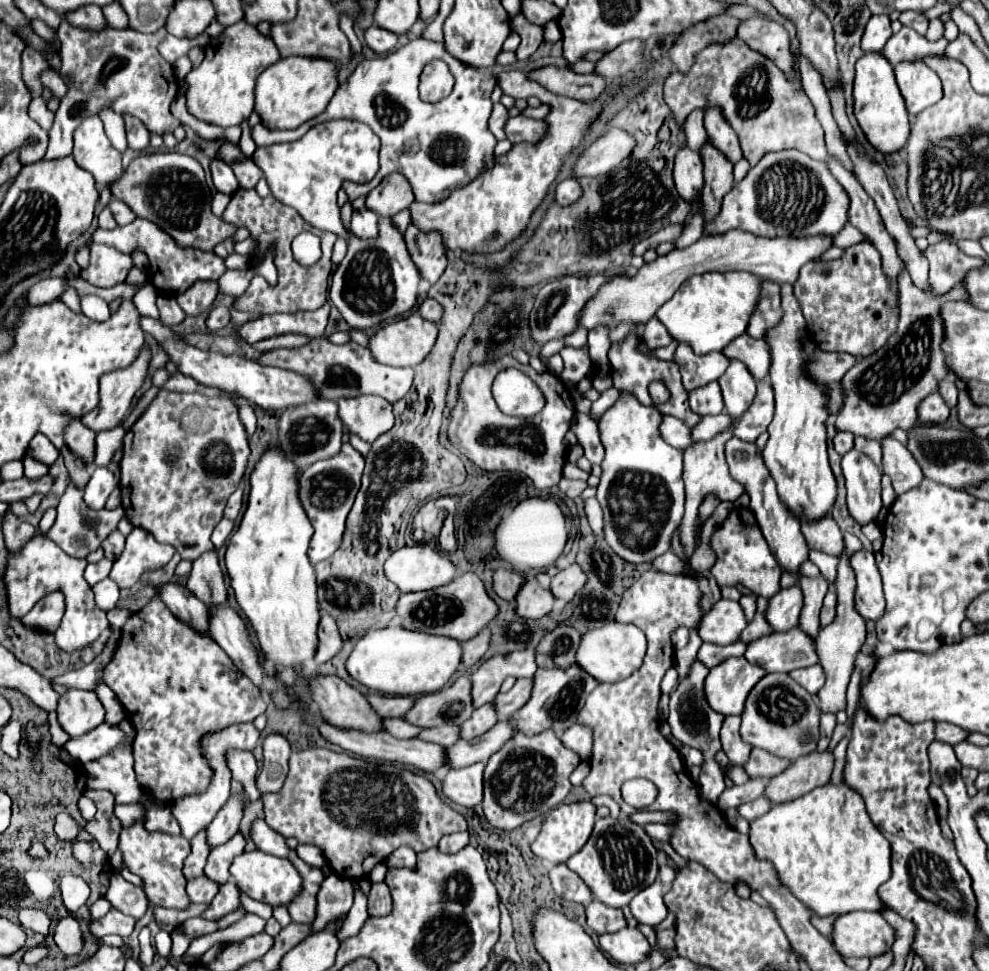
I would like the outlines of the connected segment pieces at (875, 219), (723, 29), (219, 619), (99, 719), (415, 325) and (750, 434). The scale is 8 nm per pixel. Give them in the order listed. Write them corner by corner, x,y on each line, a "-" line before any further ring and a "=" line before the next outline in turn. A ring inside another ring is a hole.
828,156
828,166
830,166
830,172
836,176
836,180
838,180
838,182
844,186
844,190
850,194
850,224
856,226
856,228
868,238
868,242
872,242
872,244
876,246
876,250
878,250
880,256
882,256
882,270
884,270
884,274
888,276
888,280
890,280
890,282
898,282
898,276
900,276
902,272
906,272
906,264
904,264
902,258
898,256
896,240
888,234
888,230
886,230
886,226
884,226
884,222
882,222
882,216
878,214
878,208
874,206
874,200
866,194
866,190
862,190
860,182
858,182
848,170
844,170
844,168
840,166
840,162
836,162
834,158
=
722,14
706,18
704,22
698,22
682,30
682,34
678,34
678,38
672,42
668,50
672,62
680,72
686,72
688,66
694,62
698,50
702,50
710,42
730,42
730,38
736,36
738,24
740,24
738,18
=
228,604
208,606
208,626
210,636
232,658
234,666
242,674
246,674
256,686
262,686
264,668
260,664
260,656
252,648
252,642
248,640
244,620
234,610
230,610
=
70,688
58,700
58,722
72,736
84,736
104,722
104,708
94,691
=
410,314
408,318
394,320
382,328
378,328
372,336
368,336
368,348
372,352
372,358
380,364
390,364
390,366
416,366
420,364
428,352
432,350
436,342
436,326
418,314
=
758,382
758,392
752,406
734,426
734,436
744,442
756,442
756,438
768,428
774,414
774,392
768,382

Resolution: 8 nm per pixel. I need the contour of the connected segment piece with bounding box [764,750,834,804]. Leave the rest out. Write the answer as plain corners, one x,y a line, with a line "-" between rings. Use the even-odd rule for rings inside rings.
830,750
826,752
812,752
788,766
782,774
770,778
766,786
766,798
770,798
774,804
796,800
808,792
812,792
818,786
824,786
830,782
834,768
834,756

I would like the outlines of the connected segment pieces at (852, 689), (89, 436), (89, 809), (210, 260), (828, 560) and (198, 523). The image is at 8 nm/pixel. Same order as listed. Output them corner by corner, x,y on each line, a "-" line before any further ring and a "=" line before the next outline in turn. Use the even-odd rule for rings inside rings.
855,666
854,672
850,678
850,682
848,684
847,692
846,692
846,700
847,700
847,715
848,721
847,725
850,726
850,716
852,716
852,712
856,712
858,706
860,706
861,696
860,696
860,680
862,671
859,667
=
80,418
70,420
70,424
66,424
64,428
66,446
86,466
94,462
94,438
96,434
88,426
84,426
=
86,794
80,796
80,800
78,800
78,810
80,810
80,814
82,814
84,820
92,820
94,814
96,814
96,806
94,806
94,802
92,802
=
136,218
132,224
116,226
114,230
102,230
98,228
92,234
92,242
112,246
124,254
130,254
134,248
142,248
148,256
148,280
166,294
182,294
190,284
196,280
218,280
226,272
224,258
216,256
214,252
204,252
198,248
182,248
176,244
176,240
166,234
160,226
156,226
150,220
=
809,550
809,560
819,567
821,574
829,582
830,588
833,588
837,576
838,558
818,550
=
162,388
148,404
144,414
124,436
124,456
120,460
120,492
122,508
132,526
148,530
158,542
170,544
182,558
196,560
206,550
212,550
210,534
224,516
228,496
238,488
246,460
250,454
244,426
238,418
238,408
226,398
206,398
202,394
180,394
-
164,456
176,456
174,464
166,464

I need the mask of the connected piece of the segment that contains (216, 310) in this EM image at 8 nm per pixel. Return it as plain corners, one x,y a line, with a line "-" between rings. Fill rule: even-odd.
214,306
206,318
208,330
220,330
230,324
230,308
228,306

